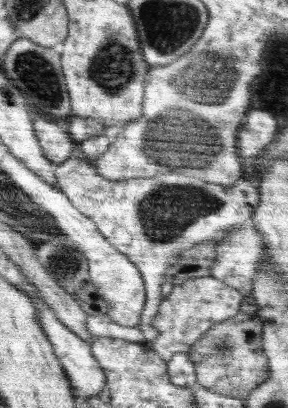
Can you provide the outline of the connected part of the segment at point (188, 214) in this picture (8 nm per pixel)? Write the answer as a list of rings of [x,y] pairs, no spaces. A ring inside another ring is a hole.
[[[70,157],[64,163],[57,164],[55,178],[57,188],[65,192],[73,202],[73,206],[93,219],[98,231],[102,232],[102,235],[105,235],[119,252],[129,256],[129,259],[140,269],[145,281],[146,295],[145,308],[142,311],[138,329],[147,343],[158,338],[158,331],[153,326],[153,321],[160,315],[161,303],[164,301],[161,291],[162,279],[168,269],[174,266],[178,257],[182,256],[186,250],[207,239],[213,239],[217,233],[248,222],[260,203],[260,188],[249,177],[239,179],[232,187],[222,187],[208,183],[204,179],[186,176],[181,171],[169,169],[165,173],[158,173],[152,177],[112,180],[100,174],[97,164]]]

